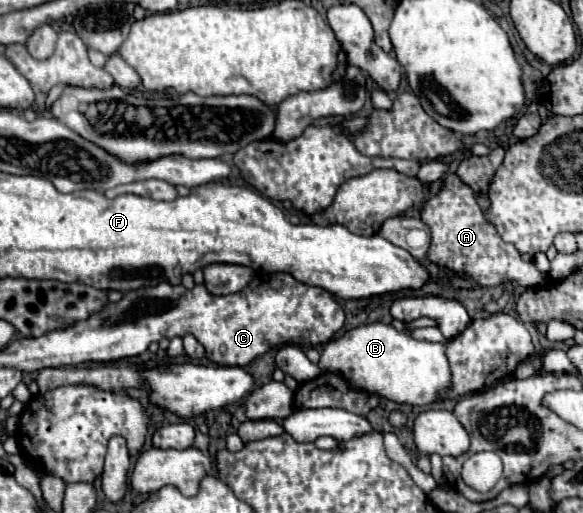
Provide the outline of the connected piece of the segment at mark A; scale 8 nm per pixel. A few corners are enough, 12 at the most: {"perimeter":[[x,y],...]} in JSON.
{"perimeter":[[448,174],[424,210],[428,260],[480,286],[538,286],[486,222],[472,190]]}

